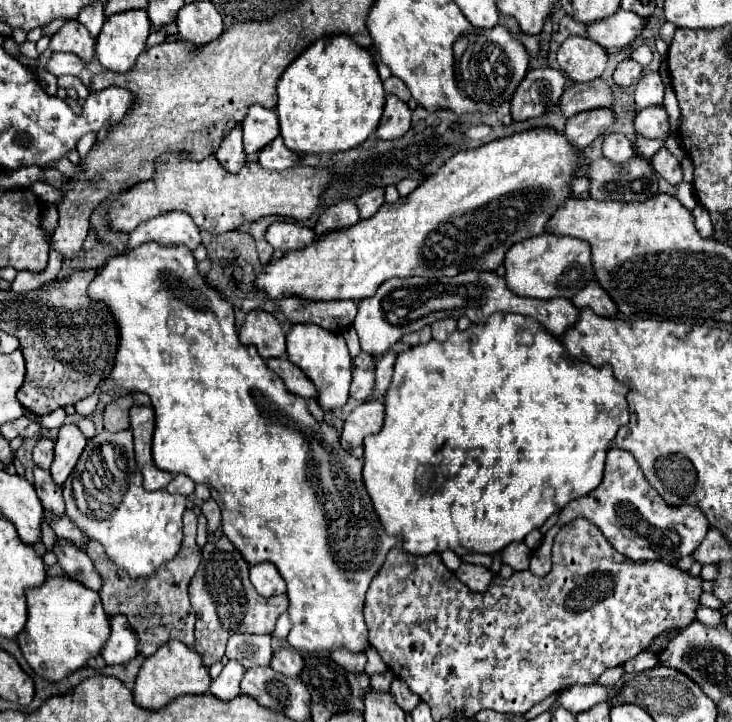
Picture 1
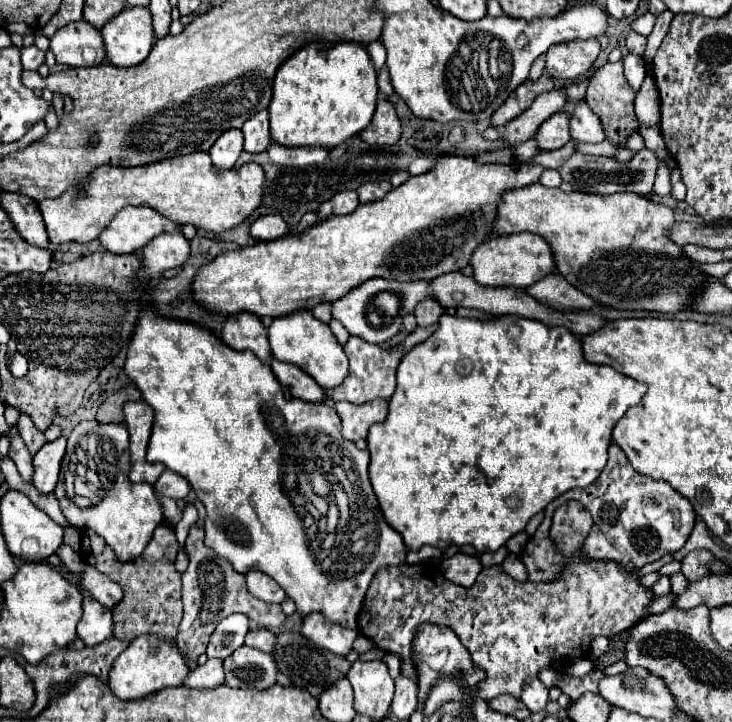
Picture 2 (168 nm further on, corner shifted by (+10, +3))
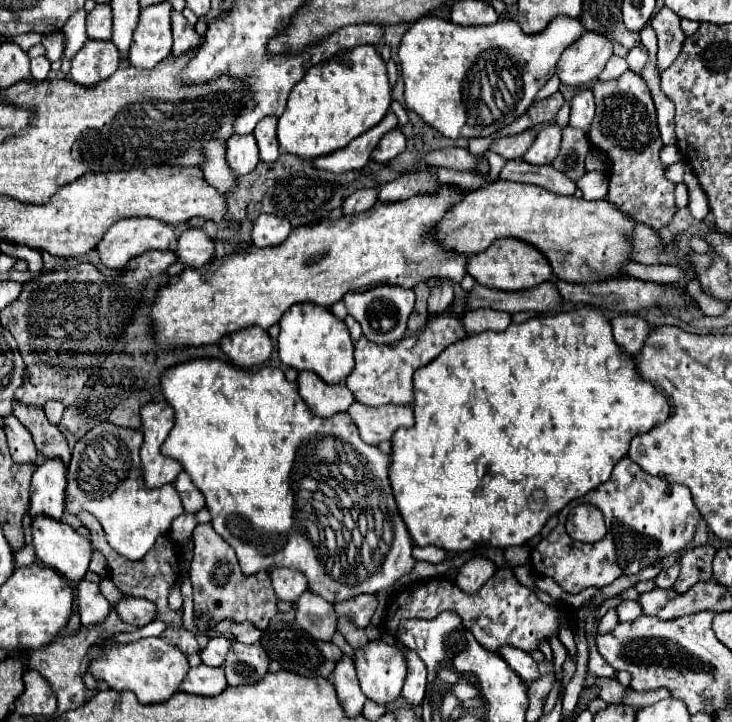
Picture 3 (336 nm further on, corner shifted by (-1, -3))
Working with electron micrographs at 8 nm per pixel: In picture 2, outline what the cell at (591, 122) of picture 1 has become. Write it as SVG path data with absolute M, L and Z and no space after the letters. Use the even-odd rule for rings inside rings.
M556 113L544 121L536 133L538 147L544 151L554 151L564 147L572 137L568 133L568 113Z

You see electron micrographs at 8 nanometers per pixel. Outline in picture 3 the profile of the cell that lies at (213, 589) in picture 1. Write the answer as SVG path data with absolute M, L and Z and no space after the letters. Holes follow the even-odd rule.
M211 523L197 525L193 531L193 561L189 569L189 579L193 585L193 603L195 609L203 615L195 619L197 635L211 633L209 623L221 619L235 619L235 621L251 621L257 629L265 629L269 619L277 613L277 597L271 587L271 577L267 571L259 575L245 577L239 569L235 551L215 533Z

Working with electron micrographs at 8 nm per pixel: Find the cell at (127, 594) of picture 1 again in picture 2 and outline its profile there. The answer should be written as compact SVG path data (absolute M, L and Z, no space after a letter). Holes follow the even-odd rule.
M162 523L156 531L144 553L134 559L132 563L120 563L112 549L108 549L106 541L96 535L94 531L84 531L82 535L82 547L80 555L90 565L96 565L102 573L106 573L112 581L116 581L124 597L120 603L112 607L114 613L114 635L120 641L130 643L134 637L154 633L158 637L164 637L166 641L174 641L178 625L182 621L182 599L180 599L180 573L174 567L174 559L178 553L178 541L174 535L174 529L166 523Z

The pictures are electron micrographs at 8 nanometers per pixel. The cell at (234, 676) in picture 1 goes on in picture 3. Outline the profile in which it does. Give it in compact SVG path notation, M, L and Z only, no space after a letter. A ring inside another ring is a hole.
M201 663L199 667L189 669L187 677L179 685L179 691L213 697L213 695L219 695L225 687L227 687L227 679L225 679L223 669L221 667L207 667Z

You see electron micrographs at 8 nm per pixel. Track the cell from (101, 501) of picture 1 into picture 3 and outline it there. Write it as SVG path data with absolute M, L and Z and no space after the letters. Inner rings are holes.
M109 421L99 423L77 441L67 473L65 509L69 513L93 513L101 523L109 545L131 561L143 559L155 539L165 535L173 519L183 513L179 493L175 493L173 485L163 485L159 489L145 487L139 459L141 443L143 433L137 429L123 429Z

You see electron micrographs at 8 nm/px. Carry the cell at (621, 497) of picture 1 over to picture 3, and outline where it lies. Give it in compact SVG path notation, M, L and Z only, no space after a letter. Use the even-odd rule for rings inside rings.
M623 457L615 465L609 481L591 489L587 495L571 501L559 513L559 523L551 531L551 535L535 545L531 553L531 567L535 569L535 573L551 577L567 593L581 593L587 587L601 589L605 585L611 585L623 573L635 575L647 565L653 565L655 561L671 553L681 555L687 543L693 539L699 519L701 515L687 487L669 483L661 477L653 477L629 457ZM579 503L591 503L603 511L607 535L601 541L581 543L573 541L567 534L567 513Z

